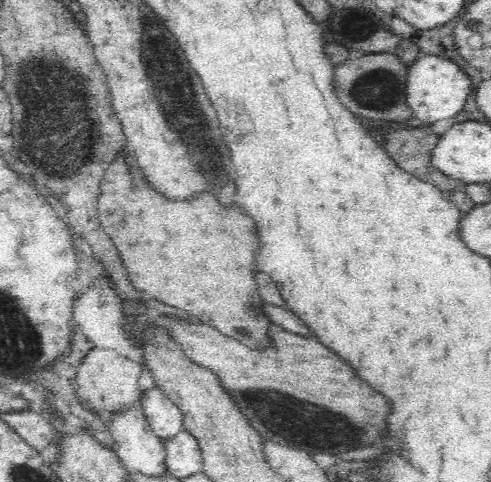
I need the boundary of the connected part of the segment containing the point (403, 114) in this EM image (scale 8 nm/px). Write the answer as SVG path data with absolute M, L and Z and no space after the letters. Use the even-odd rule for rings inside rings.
M366 53L357 59L344 58L336 63L335 92L343 105L363 120L410 120L415 114L406 98L409 68L410 64L400 61L395 53Z

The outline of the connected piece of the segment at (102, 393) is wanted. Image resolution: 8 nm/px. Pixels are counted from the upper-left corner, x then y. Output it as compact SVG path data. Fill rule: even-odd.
M92 347L84 356L78 367L75 379L77 385L76 399L90 412L106 411L114 413L124 409L127 405L138 403L141 398L139 391L139 379L142 372L142 365L133 362L128 358L118 356L111 349Z

